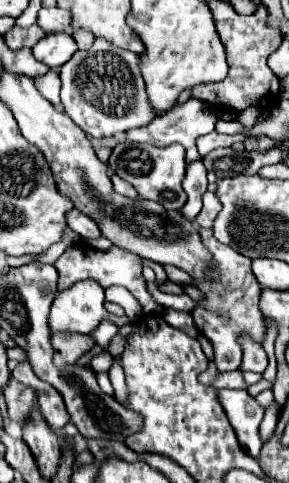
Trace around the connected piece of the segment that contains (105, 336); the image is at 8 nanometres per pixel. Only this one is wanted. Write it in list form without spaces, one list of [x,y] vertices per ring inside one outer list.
[[[104,319],[104,323],[100,323],[100,327],[96,327],[96,331],[94,331],[94,333],[90,333],[90,335],[94,337],[96,345],[106,347],[106,345],[110,343],[110,339],[112,339],[118,331],[120,331],[120,327],[118,327],[118,325],[114,325],[112,321]]]

